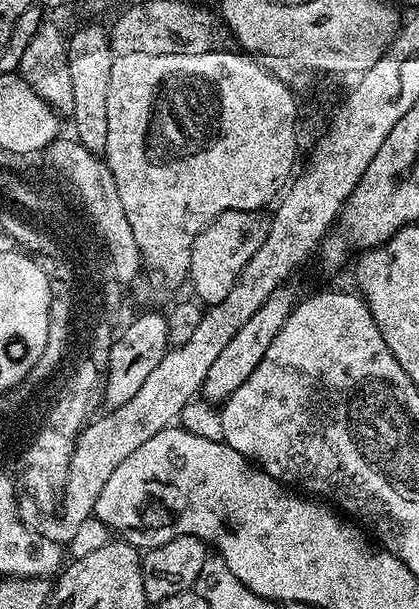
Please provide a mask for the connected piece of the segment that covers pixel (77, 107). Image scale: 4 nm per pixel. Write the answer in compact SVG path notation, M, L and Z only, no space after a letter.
M84 24L67 37L68 69L74 82L74 110L70 120L76 127L75 139L86 150L103 154L106 150L106 93L110 90L110 66L114 55L109 40L109 29L100 24Z

